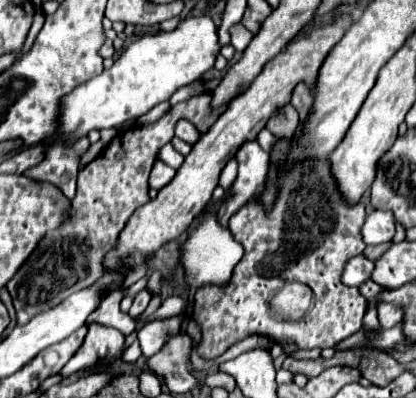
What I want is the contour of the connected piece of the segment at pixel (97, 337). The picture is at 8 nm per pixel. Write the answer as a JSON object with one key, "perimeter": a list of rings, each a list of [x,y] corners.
{"perimeter":[[[89,323],[87,325],[87,337],[85,337],[83,345],[69,359],[69,363],[63,367],[61,373],[65,377],[69,377],[71,373],[75,373],[83,367],[89,367],[97,361],[103,361],[103,359],[117,355],[123,347],[123,341],[125,341],[125,337],[121,331],[107,327],[107,325],[101,325],[101,323]]]}

